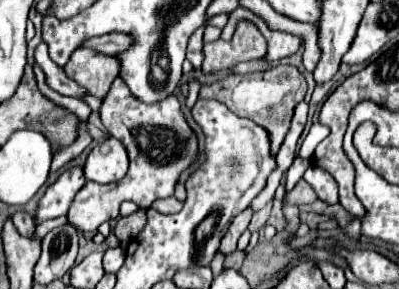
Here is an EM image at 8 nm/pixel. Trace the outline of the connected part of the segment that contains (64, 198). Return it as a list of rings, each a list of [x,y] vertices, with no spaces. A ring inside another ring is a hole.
[[[71,167],[59,175],[59,179],[39,199],[35,225],[65,215],[65,209],[69,209],[75,193],[81,189],[81,177],[85,177],[81,167]]]

